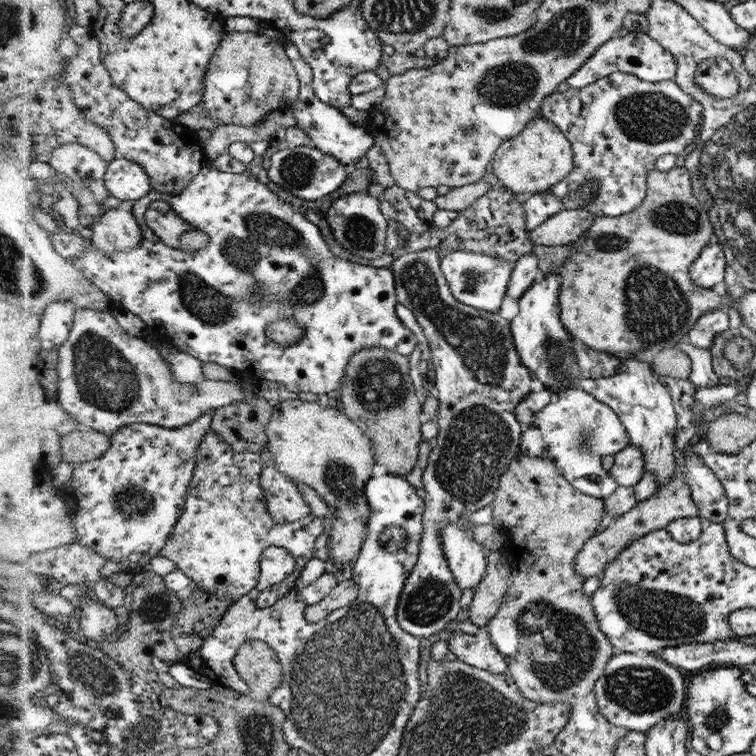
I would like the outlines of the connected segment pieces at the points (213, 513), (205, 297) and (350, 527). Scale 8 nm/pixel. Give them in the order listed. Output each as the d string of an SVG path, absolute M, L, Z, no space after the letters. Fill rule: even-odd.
M213 431L206 434L197 459L197 469L183 517L160 554L174 560L200 590L238 600L258 590L264 551L268 547L280 547L288 550L295 558L296 584L303 576L307 562L313 559L314 534L324 534L326 518L322 517L322 526L318 520L314 520L317 516L312 513L296 522L275 522L261 485L266 467L264 456L250 451L238 454Z
M209 163L181 195L165 193L153 188L147 197L135 201L133 211L143 226L144 240L142 245L138 248L114 251L108 254L104 249L91 242L87 251L74 260L74 263L89 280L94 282L112 299L111 311L117 310L117 308L118 310L124 308L126 311L144 318L147 324L145 331L148 337L152 337L159 342L170 342L180 350L192 354L192 356L202 360L204 363L218 363L230 369L241 370L242 373L253 375L255 378L284 383L286 390L290 392L312 392L316 395L325 395L331 390L338 390L342 386L344 374L347 373L348 362L359 350L382 347L409 357L410 353L414 352L415 347L418 345L418 340L414 333L404 327L402 320L398 316L397 306L399 302L394 271L387 267L378 268L362 265L361 263L352 263L352 261L333 255L326 241L322 239L322 234L320 233L322 229L320 229L318 223L310 222L299 211L294 211L290 203L280 199L275 191L270 189L270 186L267 186L265 182L260 182L254 176L244 172L227 173L218 171L212 163ZM159 200L168 201L172 208L177 210L187 222L197 226L199 230L203 230L211 238L210 244L199 251L187 251L186 249L171 247L147 222L148 210L151 209L152 204ZM280 317L296 318L296 321L304 329L304 338L300 338L292 346L276 344L273 340L269 340L268 326L273 325Z
M300 399L295 400L286 400L280 403L277 403L273 406L272 414L270 420L268 421L268 452L273 454L273 464L275 467L290 478L293 478L295 482L303 482L307 484L310 488L315 490L315 493L323 498L331 508L335 508L335 514L333 514L330 520L330 533L329 538L326 539L326 551L328 551L329 556L332 558L333 562L336 563L343 571L346 573L351 563L359 556L360 550L362 550L363 542L366 541L367 534L367 524L370 522L370 516L372 516L372 510L370 503L368 501L367 495L365 494L366 482L372 478L372 466L374 466L375 459L375 448L371 442L371 438L366 438L364 432L354 424L351 420L348 420L348 416L343 413L343 411L334 410L334 408L324 408L320 402L307 402Z

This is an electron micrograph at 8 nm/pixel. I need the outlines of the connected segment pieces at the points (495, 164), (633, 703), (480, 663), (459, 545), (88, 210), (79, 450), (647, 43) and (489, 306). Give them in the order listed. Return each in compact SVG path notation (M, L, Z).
M542 114L528 121L522 133L504 141L492 161L492 172L498 178L499 187L514 194L546 193L568 176L574 166L574 148L571 141L555 123Z
M618 652L607 662L603 676L595 682L600 714L616 726L646 733L669 716L680 712L685 706L687 676L653 653Z
M481 626L473 635L454 633L447 643L452 654L470 666L492 671L494 674L508 673L506 659L492 644L487 626Z
M454 521L447 522L447 526L444 526L442 541L456 586L461 591L466 588L475 590L486 576L489 552Z
M64 144L54 151L53 157L49 160L47 168L52 171L60 171L65 174L68 181L72 181L72 191L77 196L78 202L82 205L80 212L80 225L92 226L109 208L107 200L112 196L107 187L106 175L109 169L108 162L99 152L93 148L80 144Z
M81 427L59 439L60 456L65 461L84 464L102 458L112 444L113 436Z
M628 32L622 37L614 36L606 42L583 66L567 81L570 89L583 89L602 77L615 72L633 74L646 82L674 81L678 69L678 59L661 43L647 33Z
M457 250L443 256L443 275L451 287L451 294L459 302L488 313L497 313L506 294L508 282L511 282L512 261L502 257L493 257L484 253L475 253L469 250Z

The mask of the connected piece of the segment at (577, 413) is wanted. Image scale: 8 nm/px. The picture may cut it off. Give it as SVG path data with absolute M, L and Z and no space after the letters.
M579 387L562 390L558 398L534 415L533 423L522 432L520 454L551 460L563 477L584 494L604 500L618 488L619 484L606 473L600 460L626 449L630 445L630 436L618 415L590 391Z

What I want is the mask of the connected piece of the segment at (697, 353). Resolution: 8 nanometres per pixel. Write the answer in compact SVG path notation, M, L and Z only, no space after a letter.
M685 338L680 344L681 349L688 354L691 361L689 379L698 387L708 388L720 385L719 376L712 367L711 352L708 349L697 347Z

